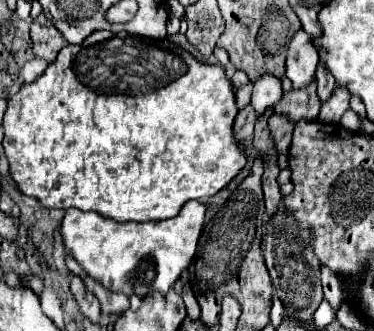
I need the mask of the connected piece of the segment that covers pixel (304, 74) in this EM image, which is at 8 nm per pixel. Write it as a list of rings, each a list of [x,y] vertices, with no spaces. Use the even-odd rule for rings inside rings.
[[[296,31],[288,45],[288,57],[286,57],[286,75],[292,81],[294,87],[306,87],[316,73],[320,57],[316,53],[316,47],[312,45],[312,37],[306,31]]]

